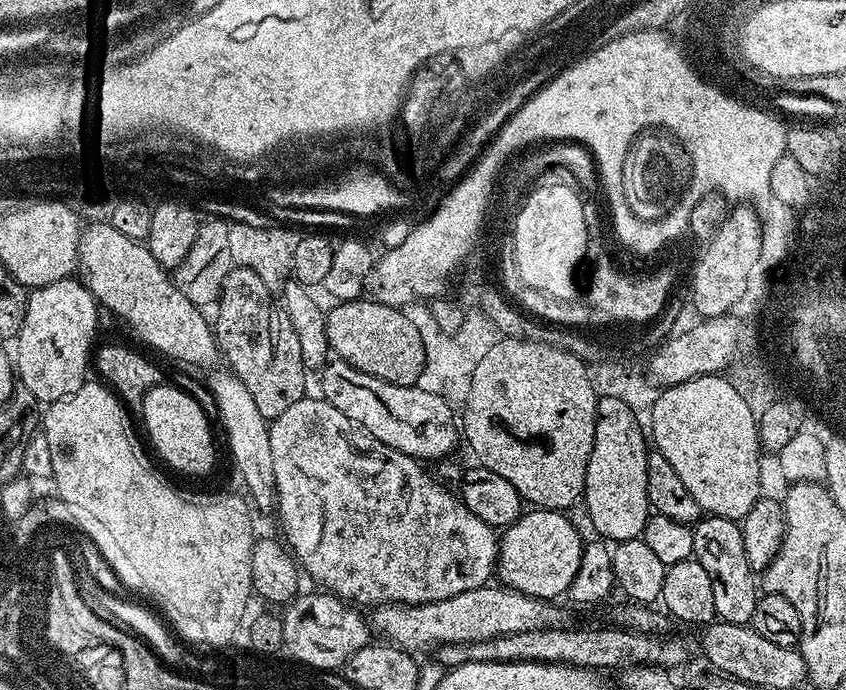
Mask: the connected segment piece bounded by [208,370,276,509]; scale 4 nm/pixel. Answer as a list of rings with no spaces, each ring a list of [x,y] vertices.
[[[231,371],[216,372],[208,380],[208,388],[216,399],[216,412],[220,415],[220,424],[228,435],[228,452],[248,487],[247,495],[251,503],[260,508],[271,509],[276,502],[276,483],[274,482],[274,461],[270,455],[269,421],[262,418],[250,390]]]

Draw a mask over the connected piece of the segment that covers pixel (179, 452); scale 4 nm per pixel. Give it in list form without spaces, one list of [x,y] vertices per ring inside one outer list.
[[[162,382],[146,394],[142,415],[144,428],[148,431],[147,443],[156,447],[155,455],[160,455],[174,471],[185,472],[188,476],[204,476],[215,466],[216,444],[212,441],[208,416],[190,393]]]

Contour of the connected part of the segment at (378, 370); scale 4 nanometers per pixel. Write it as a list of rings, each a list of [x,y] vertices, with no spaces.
[[[375,298],[342,300],[333,305],[326,312],[326,334],[328,347],[335,359],[346,361],[350,366],[362,370],[362,374],[394,382],[394,386],[416,385],[426,362],[426,350],[417,327],[401,309],[383,304]]]

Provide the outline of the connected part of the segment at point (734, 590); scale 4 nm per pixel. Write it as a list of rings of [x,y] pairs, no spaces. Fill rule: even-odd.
[[[705,515],[696,521],[692,533],[694,534],[692,555],[700,563],[702,570],[710,574],[710,586],[714,586],[716,620],[751,625],[754,606],[758,599],[758,580],[750,562],[746,562],[746,542],[742,542],[740,524],[721,516]]]

